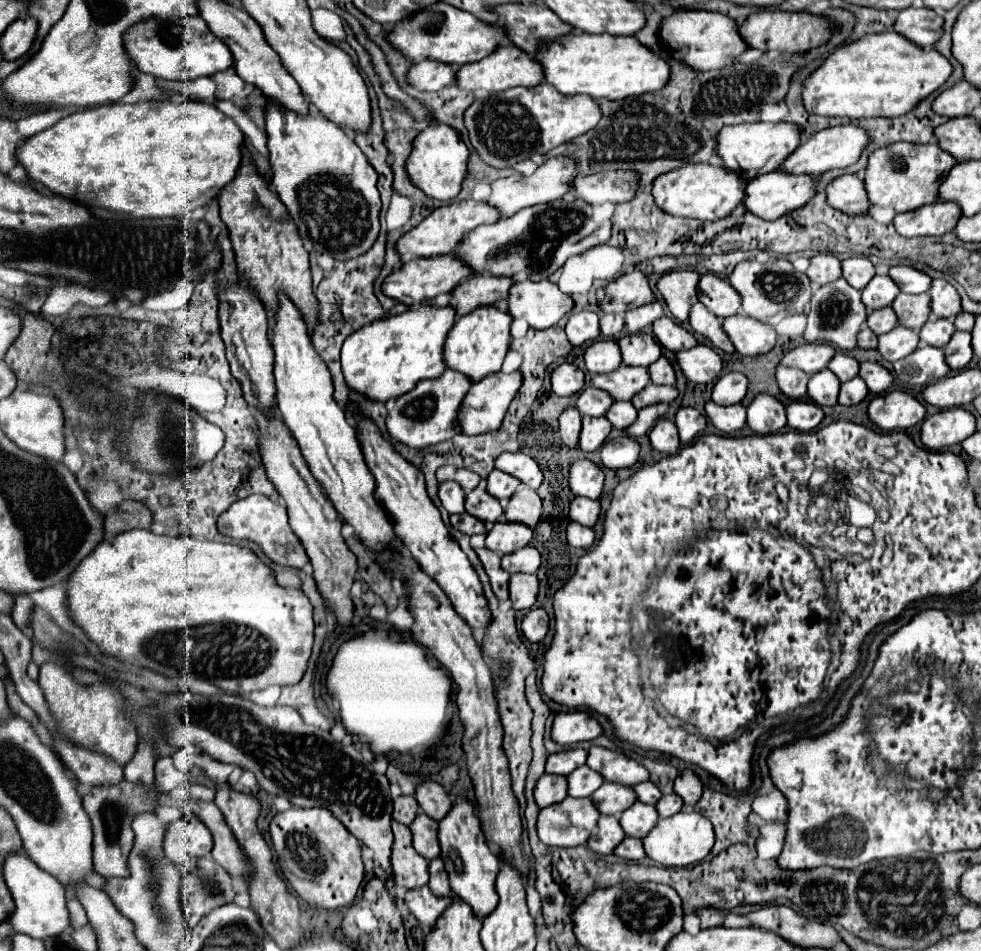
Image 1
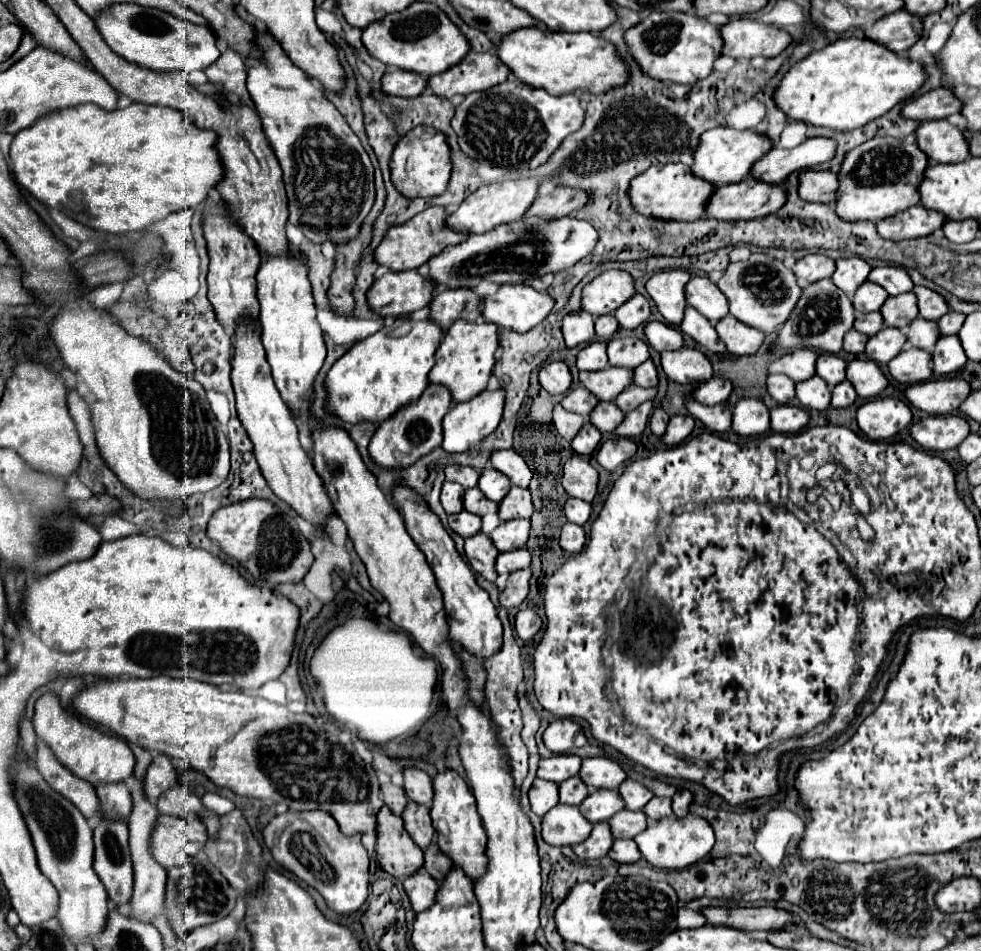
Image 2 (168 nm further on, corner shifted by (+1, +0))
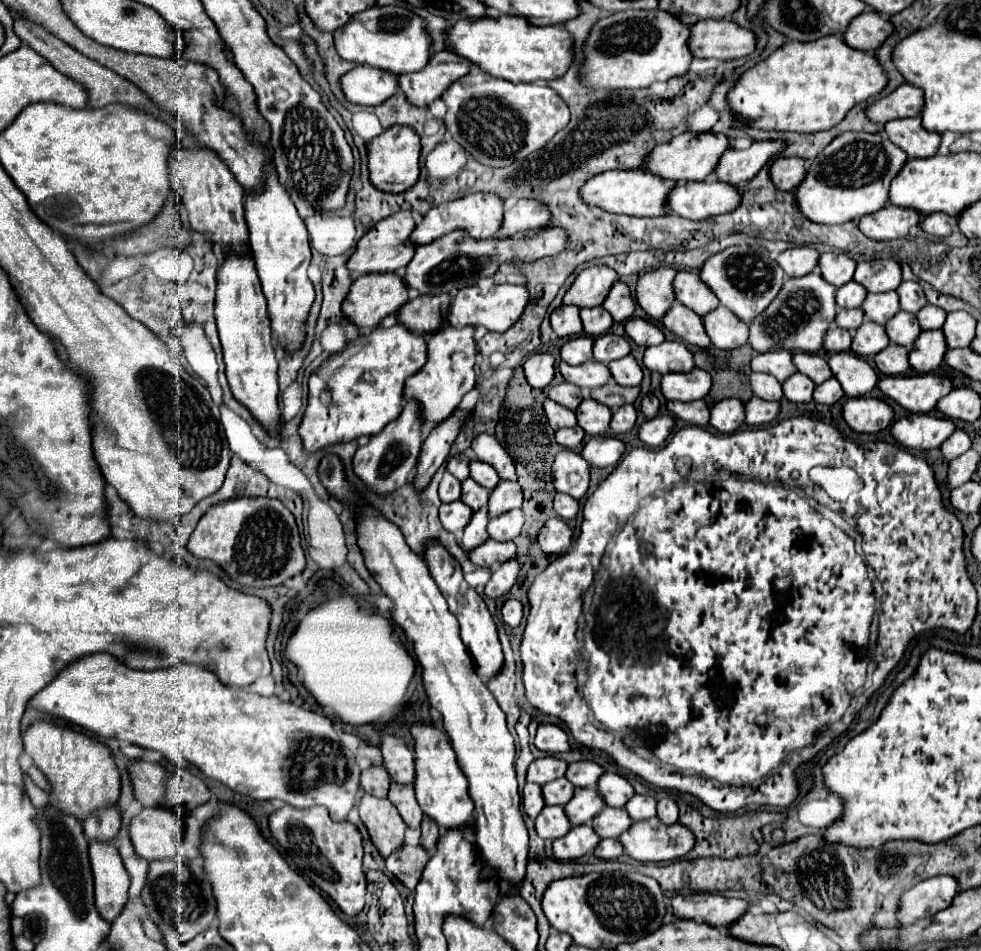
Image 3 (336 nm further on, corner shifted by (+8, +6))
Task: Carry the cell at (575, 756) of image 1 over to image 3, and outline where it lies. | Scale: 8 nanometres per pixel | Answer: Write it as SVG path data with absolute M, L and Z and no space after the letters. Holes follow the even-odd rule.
M546 756L546 758L538 758L530 764L528 768L528 782L534 782L538 786L542 784L548 784L556 778L562 778L564 772L566 772L566 762L560 760L560 758L554 758L554 756Z

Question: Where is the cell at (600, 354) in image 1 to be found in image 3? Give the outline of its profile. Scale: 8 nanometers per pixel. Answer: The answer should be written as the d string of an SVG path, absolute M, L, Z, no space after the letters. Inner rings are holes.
M590 336L572 338L572 340L568 340L568 342L562 344L560 358L566 364L582 364L582 362L594 360L592 358L592 344L594 344L594 338L590 338Z

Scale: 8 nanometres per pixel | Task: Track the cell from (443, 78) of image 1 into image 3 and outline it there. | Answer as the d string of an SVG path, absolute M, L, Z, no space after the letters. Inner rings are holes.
M356 66L340 78L340 90L352 104L376 106L396 92L396 76L376 72L376 68Z

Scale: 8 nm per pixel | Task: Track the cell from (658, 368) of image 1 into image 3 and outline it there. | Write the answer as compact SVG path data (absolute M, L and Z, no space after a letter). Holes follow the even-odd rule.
M632 354L624 356L616 362L610 362L608 368L610 368L614 382L620 386L640 386L640 382L642 382L642 368L638 366L638 362L634 360Z

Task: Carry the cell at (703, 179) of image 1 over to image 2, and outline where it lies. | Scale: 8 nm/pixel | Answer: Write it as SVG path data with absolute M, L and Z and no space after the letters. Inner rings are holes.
M681 162L651 166L631 182L631 202L635 210L659 220L699 220L705 216L705 206L707 200L711 200L713 192L715 186L711 186L711 182L695 178L695 174L691 174L691 168Z

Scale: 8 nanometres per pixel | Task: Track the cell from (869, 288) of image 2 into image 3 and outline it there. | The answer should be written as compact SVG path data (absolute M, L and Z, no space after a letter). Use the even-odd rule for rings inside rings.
M852 280L836 290L836 304L840 308L860 308L866 294L868 292L864 292L864 286L860 286Z

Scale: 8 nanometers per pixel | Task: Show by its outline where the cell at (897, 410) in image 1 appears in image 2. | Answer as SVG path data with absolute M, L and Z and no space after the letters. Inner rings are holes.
M875 398L857 410L857 424L871 440L887 440L911 424L911 408L897 398Z

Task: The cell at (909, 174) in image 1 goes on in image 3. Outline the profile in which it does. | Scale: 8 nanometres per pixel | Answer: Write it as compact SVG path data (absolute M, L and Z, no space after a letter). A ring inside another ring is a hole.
M844 132L808 164L804 180L796 186L796 208L816 224L844 224L878 212L888 200L888 184L908 158L882 132Z

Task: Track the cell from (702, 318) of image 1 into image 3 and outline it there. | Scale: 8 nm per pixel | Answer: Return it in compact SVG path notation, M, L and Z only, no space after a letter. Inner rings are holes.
M674 302L672 308L662 316L662 324L682 338L686 344L694 344L700 348L710 346L710 338L702 326L702 318L694 314L690 308L684 308L680 302Z

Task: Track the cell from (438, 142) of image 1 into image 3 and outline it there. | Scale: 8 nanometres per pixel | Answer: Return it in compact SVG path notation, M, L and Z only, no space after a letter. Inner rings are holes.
M392 126L384 130L380 136L366 142L368 150L368 170L370 170L370 182L382 190L382 192L404 192L410 186L416 184L420 168L418 168L418 156L420 156L420 138L412 128L400 128Z

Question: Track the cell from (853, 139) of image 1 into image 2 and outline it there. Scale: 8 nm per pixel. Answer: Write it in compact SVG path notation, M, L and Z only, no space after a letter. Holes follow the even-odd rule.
M821 136L809 138L791 150L773 148L753 166L751 176L763 182L781 184L793 172L801 172L805 168L829 162L835 156L835 150L837 142L833 138L821 138Z

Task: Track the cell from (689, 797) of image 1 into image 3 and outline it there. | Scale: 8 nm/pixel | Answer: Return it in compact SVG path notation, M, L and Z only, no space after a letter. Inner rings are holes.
M670 796L662 798L662 800L658 802L658 808L656 808L656 810L658 810L656 816L660 816L660 820L662 820L664 824L672 826L672 824L678 822L678 806L676 806L676 802L674 802Z

